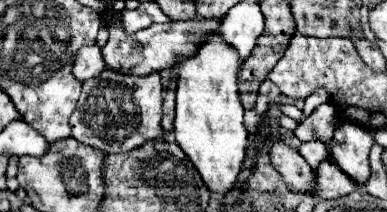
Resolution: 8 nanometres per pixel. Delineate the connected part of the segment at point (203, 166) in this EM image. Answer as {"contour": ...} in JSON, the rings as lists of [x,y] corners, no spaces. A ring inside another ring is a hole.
{"contour":[[[220,34],[208,36],[196,56],[182,60],[174,70],[178,74],[174,118],[176,142],[196,166],[204,186],[218,194],[226,194],[236,188],[248,146],[248,132],[242,124],[244,108],[236,84],[238,70],[236,52],[220,40]]]}

